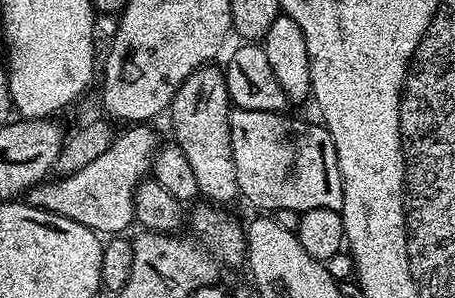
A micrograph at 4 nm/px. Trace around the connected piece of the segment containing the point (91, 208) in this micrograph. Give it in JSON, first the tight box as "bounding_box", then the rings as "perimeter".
{"bounding_box":[25,123,157,235],"perimeter":[[[135,123],[124,133],[120,132],[112,141],[107,151],[102,152],[93,163],[86,164],[81,170],[67,176],[60,176],[57,181],[44,179],[38,184],[31,186],[25,194],[26,204],[35,205],[39,209],[47,209],[62,217],[73,219],[85,227],[92,229],[100,235],[123,235],[127,228],[135,221],[135,187],[151,173],[151,162],[155,156],[157,140],[152,126],[147,123]]]}

